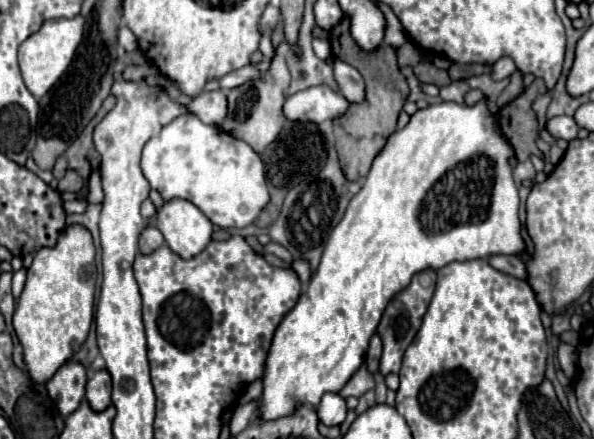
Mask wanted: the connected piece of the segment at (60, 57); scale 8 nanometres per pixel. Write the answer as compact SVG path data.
M75 16L71 20L61 18L61 20L47 20L41 30L31 34L21 46L19 46L19 68L25 86L29 92L39 100L49 92L49 88L61 78L67 71L73 54L77 46L81 44L83 38L83 16Z

